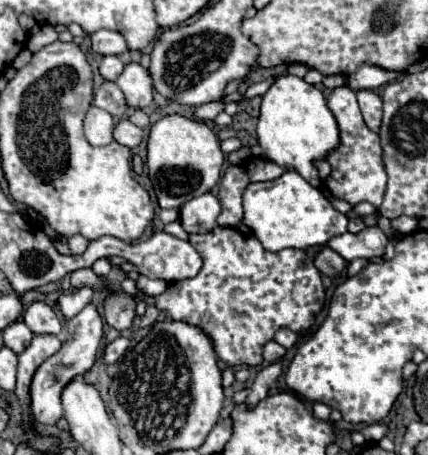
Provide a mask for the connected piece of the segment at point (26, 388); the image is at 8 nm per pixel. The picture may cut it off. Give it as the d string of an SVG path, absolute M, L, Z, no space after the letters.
M36 335L30 347L18 355L18 383L16 383L16 397L22 405L30 407L30 383L36 369L60 349L60 339L56 335Z

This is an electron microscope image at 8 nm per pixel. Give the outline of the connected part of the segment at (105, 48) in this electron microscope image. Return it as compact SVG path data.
M100 29L100 31L92 33L90 39L92 39L92 51L98 55L120 55L120 53L128 51L124 37L110 29Z

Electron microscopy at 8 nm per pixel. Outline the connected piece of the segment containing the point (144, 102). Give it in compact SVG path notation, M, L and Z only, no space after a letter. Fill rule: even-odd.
M138 63L126 65L120 79L116 79L116 85L122 89L128 107L144 109L152 103L152 91L154 91L152 79L142 65Z

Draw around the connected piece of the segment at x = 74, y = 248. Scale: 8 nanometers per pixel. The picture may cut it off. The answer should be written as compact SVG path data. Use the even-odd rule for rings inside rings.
M74 235L74 237L70 237L68 239L68 245L70 245L70 251L74 253L74 255L80 255L80 253L84 253L86 251L86 247L88 247L88 239L84 239L82 235Z

